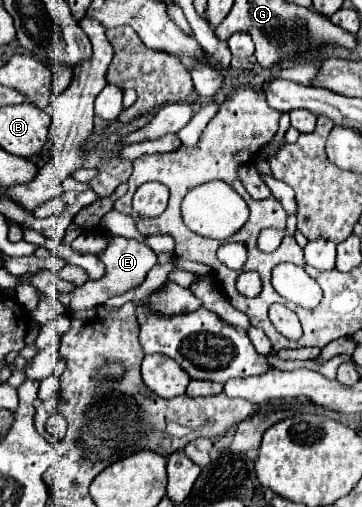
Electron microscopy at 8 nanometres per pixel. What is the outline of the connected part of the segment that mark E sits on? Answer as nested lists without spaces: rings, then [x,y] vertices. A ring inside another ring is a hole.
[[[105,233],[105,235],[109,237],[107,249],[97,255],[99,261],[105,265],[105,275],[101,279],[87,279],[83,285],[73,289],[69,295],[59,295],[59,301],[69,311],[83,311],[83,309],[93,309],[97,305],[103,305],[109,297],[121,295],[127,289],[133,289],[133,287],[141,285],[145,281],[149,269],[153,265],[157,265],[155,251],[151,247],[147,247],[145,243],[139,243],[139,241],[127,239],[127,237],[119,237],[119,235],[111,235],[111,233]]]

